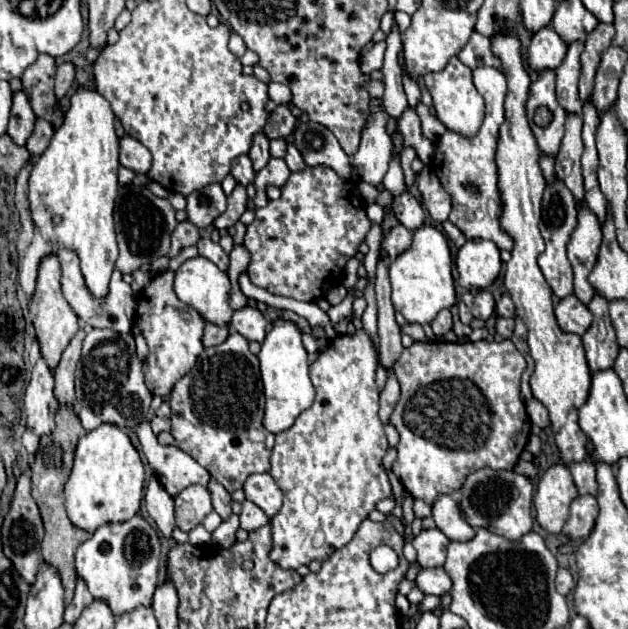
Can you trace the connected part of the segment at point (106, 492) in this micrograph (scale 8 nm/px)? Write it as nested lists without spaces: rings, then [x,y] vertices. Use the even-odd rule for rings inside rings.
[[[101,424],[77,442],[73,472],[65,484],[65,506],[69,520],[77,528],[93,534],[107,522],[125,522],[133,518],[143,500],[143,482],[143,462],[129,436],[113,424]]]

